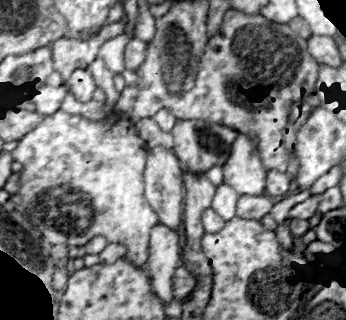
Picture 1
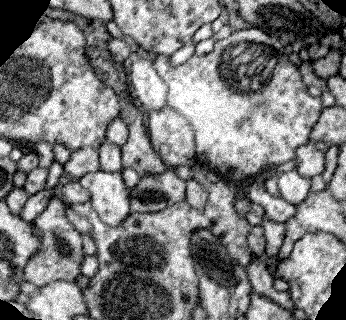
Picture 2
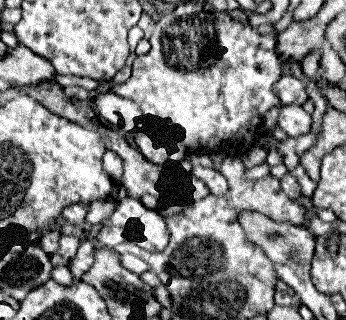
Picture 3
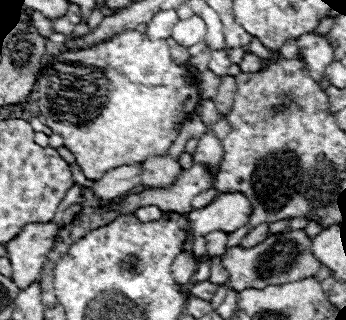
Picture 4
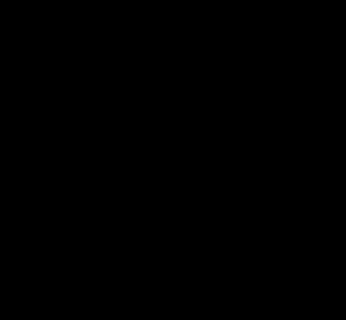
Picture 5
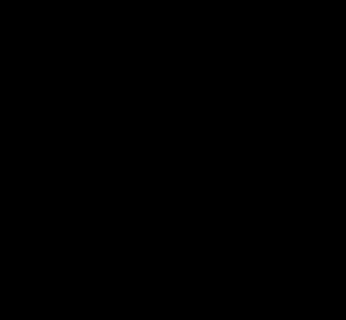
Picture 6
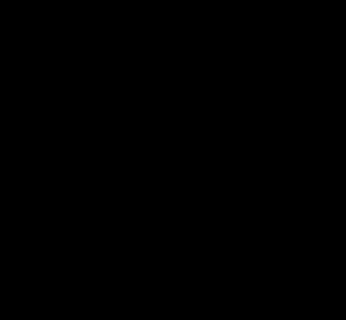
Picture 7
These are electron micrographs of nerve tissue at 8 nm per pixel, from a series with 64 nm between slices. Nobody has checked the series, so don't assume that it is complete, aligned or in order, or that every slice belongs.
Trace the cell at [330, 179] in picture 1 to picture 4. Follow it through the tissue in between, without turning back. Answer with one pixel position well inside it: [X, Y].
[219, 275]

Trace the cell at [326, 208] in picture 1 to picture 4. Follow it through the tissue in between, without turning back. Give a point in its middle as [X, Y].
[227, 309]

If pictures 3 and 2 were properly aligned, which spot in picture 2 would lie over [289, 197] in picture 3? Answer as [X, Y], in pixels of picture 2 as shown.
[254, 250]

